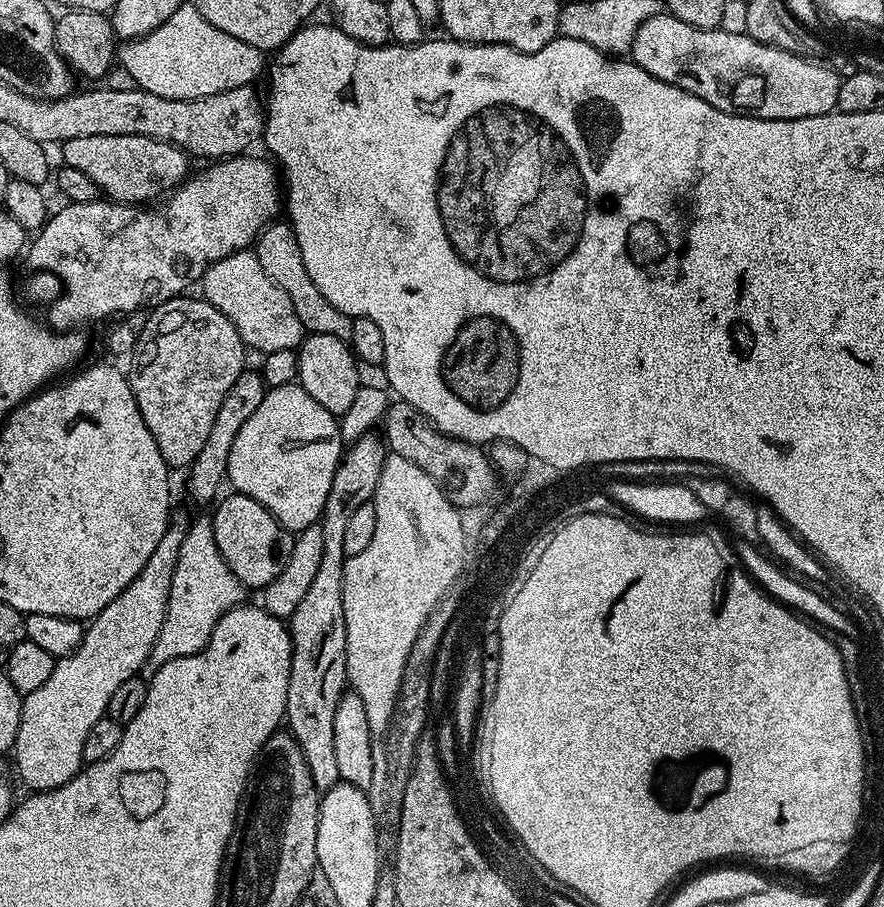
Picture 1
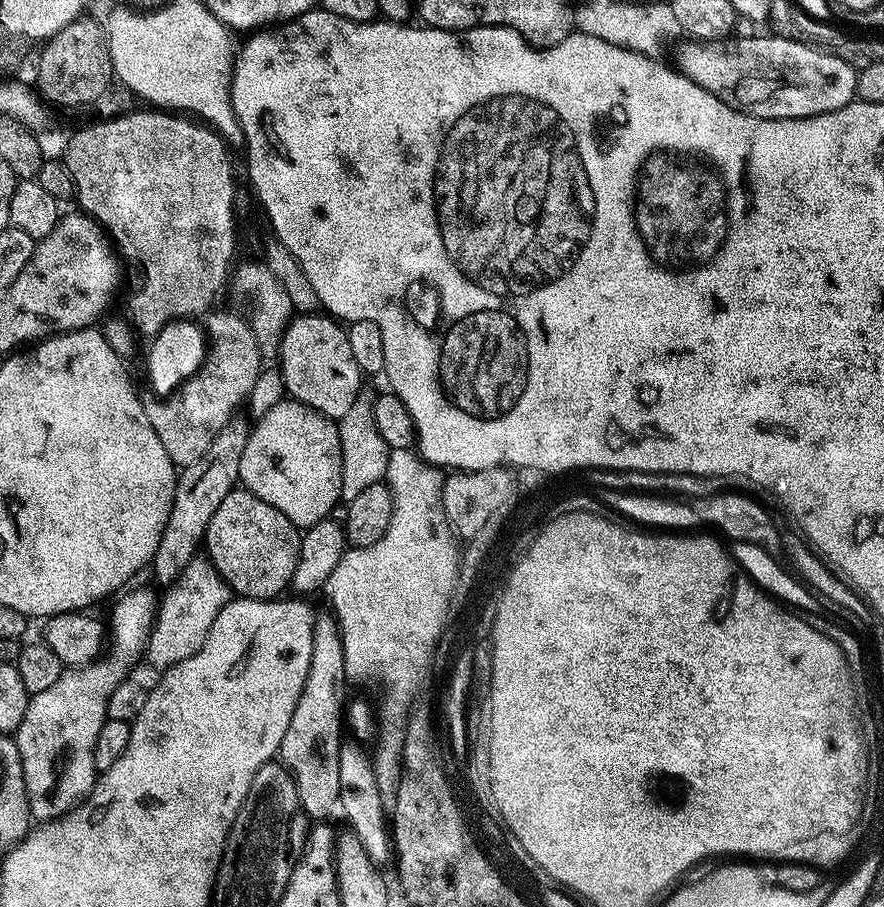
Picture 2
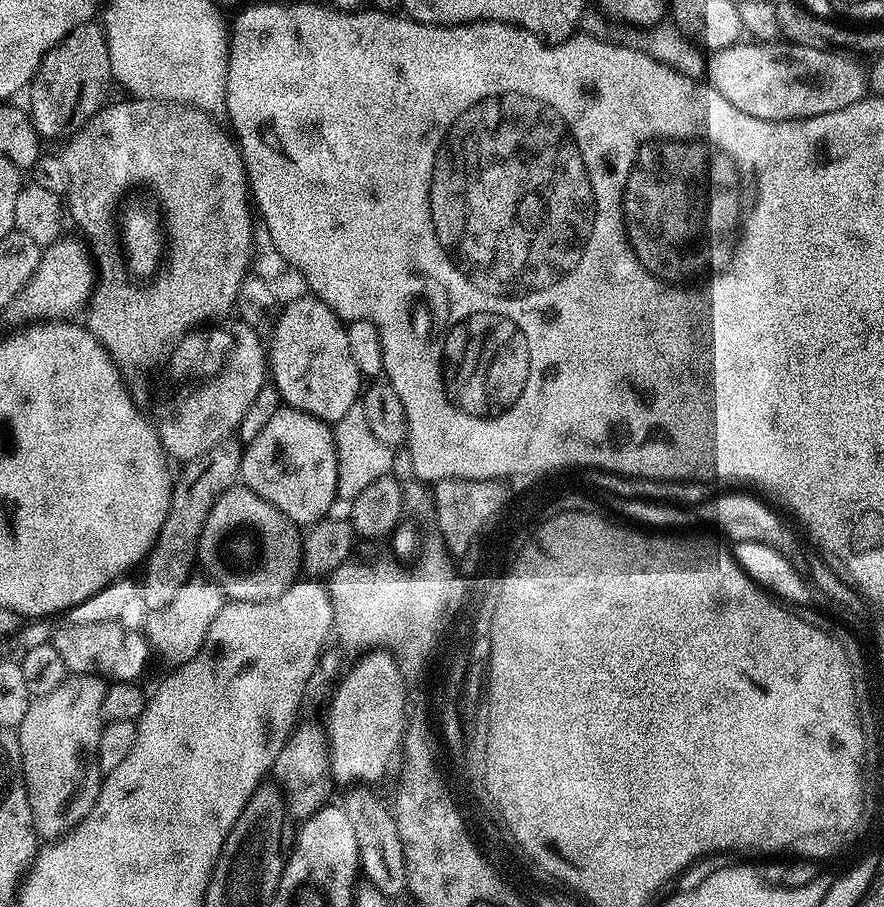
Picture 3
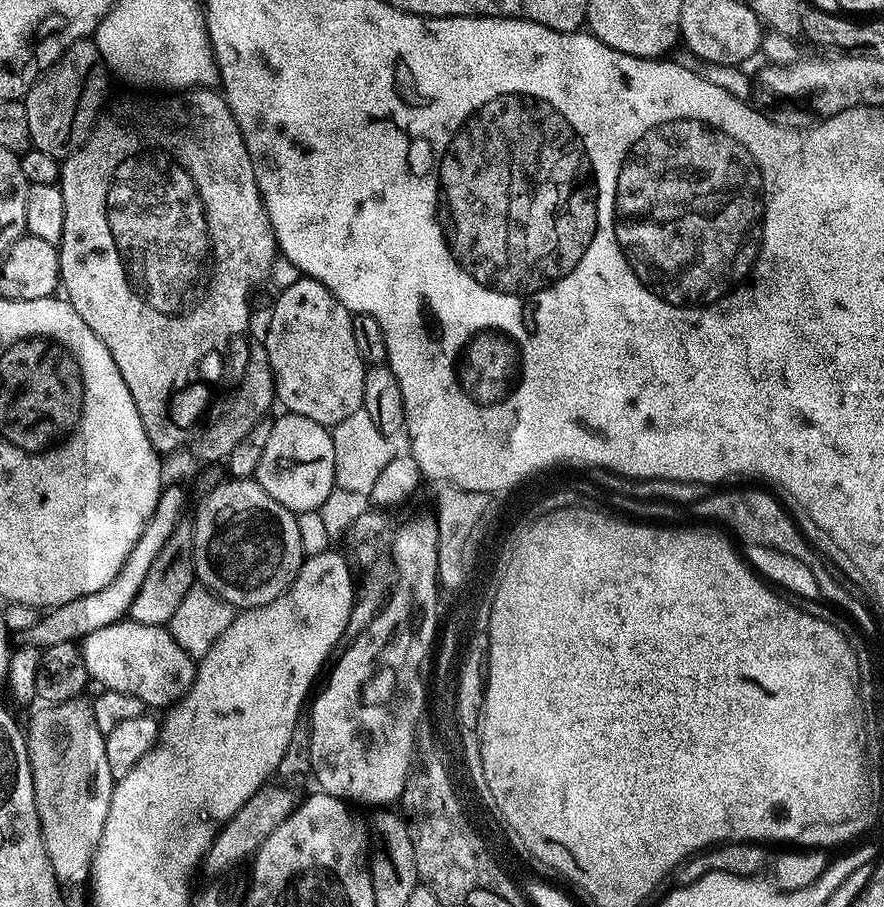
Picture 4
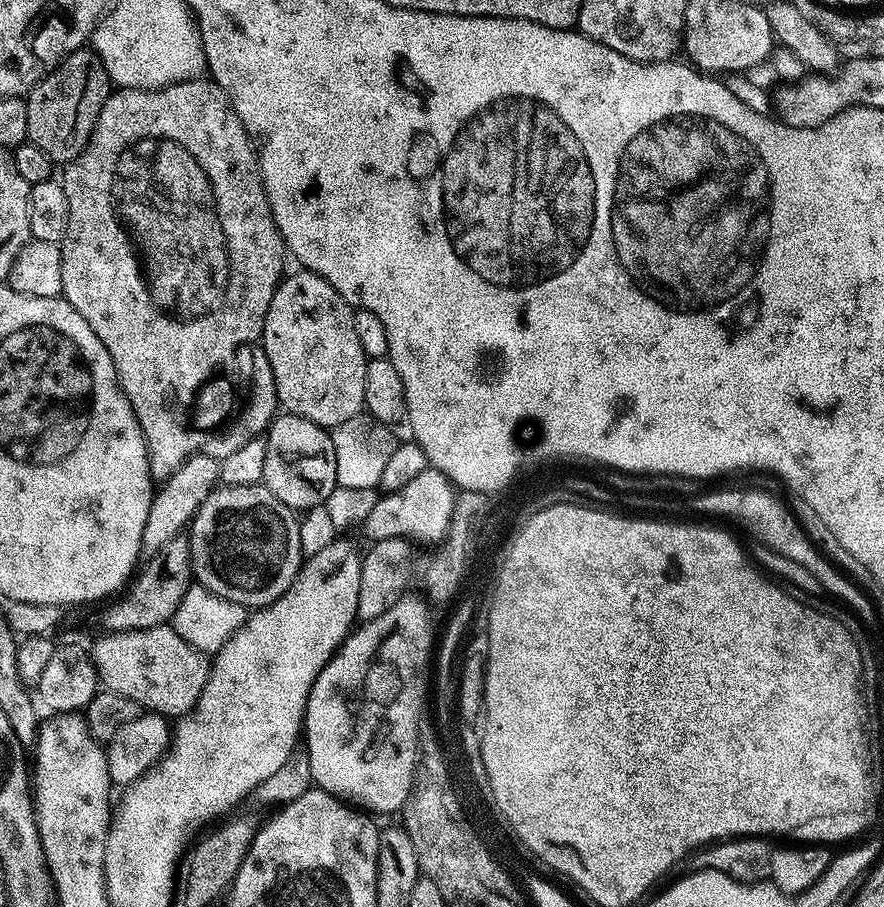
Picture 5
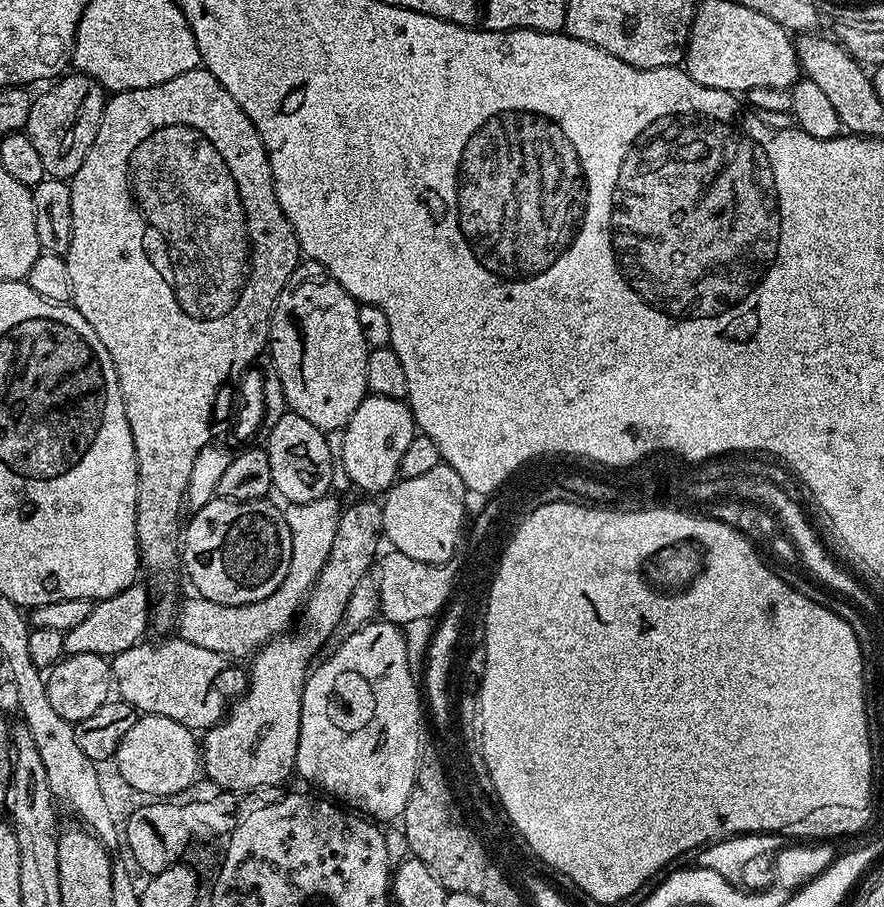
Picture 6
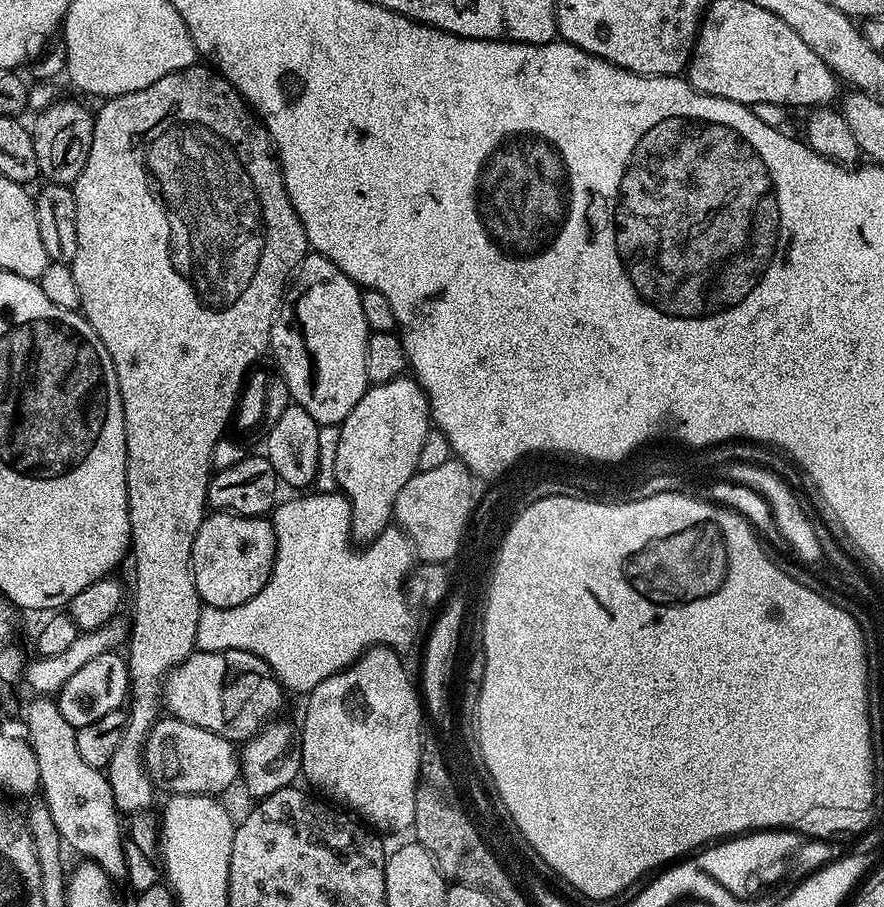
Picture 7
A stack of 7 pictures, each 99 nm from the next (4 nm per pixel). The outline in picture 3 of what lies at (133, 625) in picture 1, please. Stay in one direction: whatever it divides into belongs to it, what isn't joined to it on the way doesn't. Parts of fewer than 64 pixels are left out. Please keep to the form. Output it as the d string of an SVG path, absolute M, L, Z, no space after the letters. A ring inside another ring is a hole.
M72 674L68 679L45 696L35 697L22 718L18 735L20 738L20 761L24 767L24 785L32 811L32 824L37 837L44 842L56 842L68 836L92 813L96 796L100 792L102 773L98 762L98 738L104 729L102 698L106 684L101 677L87 674Z

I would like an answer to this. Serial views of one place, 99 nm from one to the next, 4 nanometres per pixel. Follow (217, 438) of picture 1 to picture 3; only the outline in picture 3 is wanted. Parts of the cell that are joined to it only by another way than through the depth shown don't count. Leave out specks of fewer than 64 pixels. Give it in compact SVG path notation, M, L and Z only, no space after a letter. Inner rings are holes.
M229 438L223 440L222 443L214 445L206 454L202 454L196 460L189 460L183 465L184 468L180 472L180 480L178 479L172 485L172 501L168 507L168 517L166 522L162 522L162 530L158 534L156 543L152 545L152 551L146 557L144 568L144 584L139 585L138 596L148 610L159 610L170 606L170 602L178 595L178 590L182 590L182 586L186 586L189 580L193 579L195 569L198 564L198 549L200 547L200 535L206 526L206 518L210 514L210 510L214 506L214 502L218 502L218 498L227 492L229 488L237 483L240 475L240 457L242 455L242 445L239 439Z

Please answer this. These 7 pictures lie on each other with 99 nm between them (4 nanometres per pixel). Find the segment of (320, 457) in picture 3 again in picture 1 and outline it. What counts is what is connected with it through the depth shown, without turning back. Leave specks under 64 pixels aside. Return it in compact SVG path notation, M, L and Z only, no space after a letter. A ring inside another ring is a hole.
M293 382L268 388L258 410L246 418L242 430L238 430L238 438L234 438L234 446L230 446L226 480L236 487L233 489L239 495L254 498L254 502L266 506L279 524L297 534L323 517L326 498L330 494L334 474L340 469L341 459L342 441L337 417L326 410L326 406L318 406L301 384Z

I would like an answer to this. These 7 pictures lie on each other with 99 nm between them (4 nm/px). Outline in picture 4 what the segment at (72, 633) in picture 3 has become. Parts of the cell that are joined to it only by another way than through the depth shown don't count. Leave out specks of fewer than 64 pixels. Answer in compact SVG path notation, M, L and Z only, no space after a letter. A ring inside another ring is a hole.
M125 618L116 624L102 626L94 634L79 641L78 651L89 677L100 683L101 689L122 690L122 694L134 694L142 698L149 709L167 709L187 692L196 677L193 657L187 656L174 642L167 627L158 624L139 624Z

